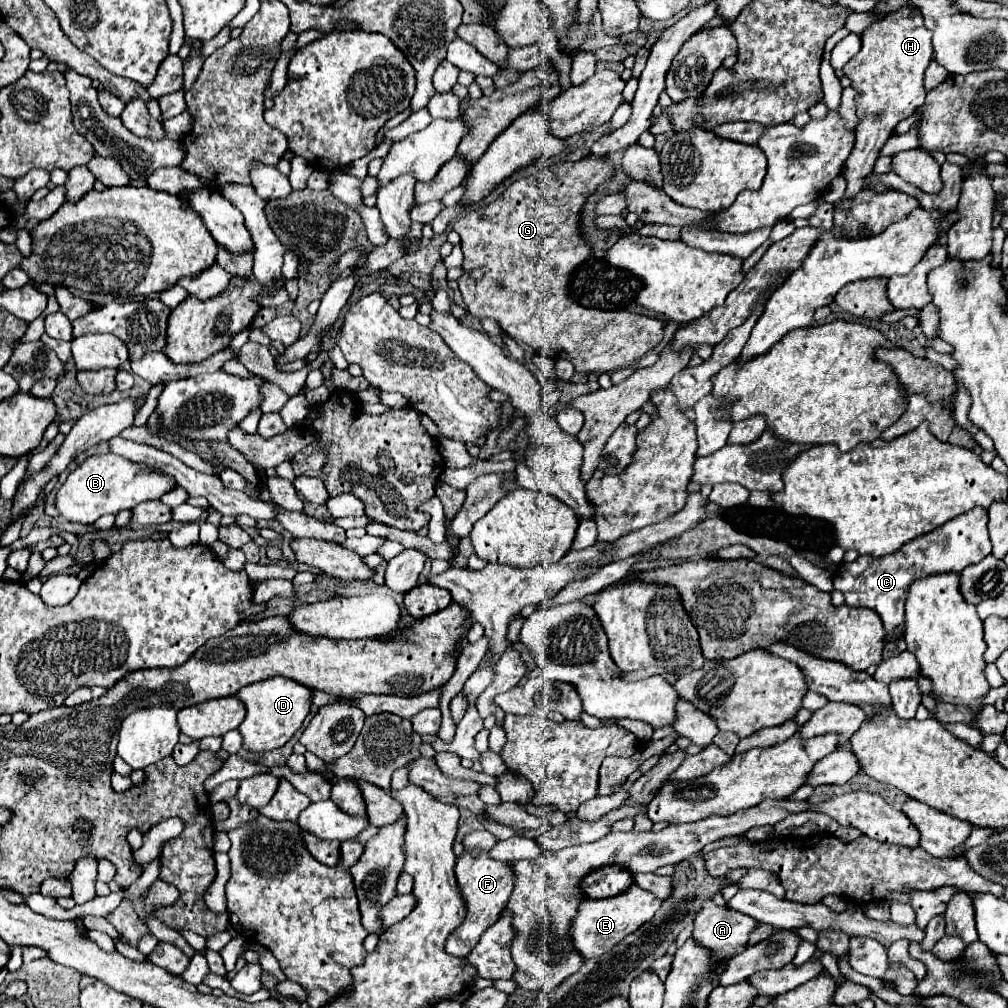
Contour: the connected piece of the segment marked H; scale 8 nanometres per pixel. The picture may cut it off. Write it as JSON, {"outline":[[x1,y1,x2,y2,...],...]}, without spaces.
{"outline":[[910,5,876,19,860,33,860,41,862,49,842,71,858,91,858,115,862,121,856,127,856,143,844,167,846,193,834,207,854,199,864,189,864,179,872,173,880,149,894,133,894,127,924,103,924,71,932,59,932,33,926,29,922,15]]}

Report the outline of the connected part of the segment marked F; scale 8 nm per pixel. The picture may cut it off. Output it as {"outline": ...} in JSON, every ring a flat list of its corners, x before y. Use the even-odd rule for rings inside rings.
{"outline":[[472,831,466,839,464,839,464,855,456,861,456,867,454,867,454,873,456,873,456,881,458,881,458,887,460,887,460,893,462,893,462,899,466,901,466,917,462,921,460,927,456,927,448,939,446,939,446,945,444,945,444,951,448,955,454,955,454,957,468,957,468,953,476,947,476,943,480,941,482,933,494,925,500,917,500,913,504,911,506,907,506,899,510,897,510,891,512,891,512,885,514,885,514,877,512,877,512,871,510,871,510,865,508,863,498,863,494,859,488,857,488,849,496,843,496,837,490,835,488,831],[474,847,480,847,482,853,480,857,470,857,468,849,474,849]]}

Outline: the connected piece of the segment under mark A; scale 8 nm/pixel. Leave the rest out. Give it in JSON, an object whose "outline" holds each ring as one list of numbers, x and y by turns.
{"outline":[[706,899,704,907,694,919,692,937,706,945,714,957,728,961,742,951,748,941,748,933,756,929,756,921,730,907,718,907,712,899]]}

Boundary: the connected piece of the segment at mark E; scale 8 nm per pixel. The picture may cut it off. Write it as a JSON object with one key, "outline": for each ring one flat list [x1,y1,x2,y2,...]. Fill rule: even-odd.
{"outline":[[632,885,628,891,608,897,608,899,586,899,578,907,578,915,572,921,570,935,574,939,574,947,582,953,586,959,600,957,608,953,612,947,616,947,626,935,638,931,644,923,648,923,656,911,660,909,662,901,650,895,650,891,642,891,640,887]]}

